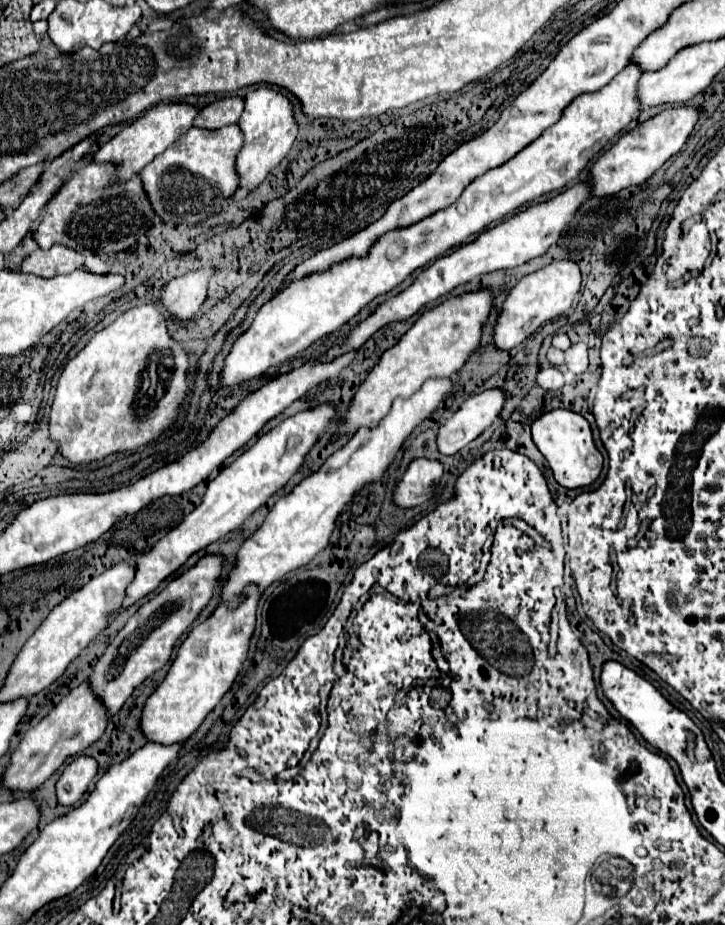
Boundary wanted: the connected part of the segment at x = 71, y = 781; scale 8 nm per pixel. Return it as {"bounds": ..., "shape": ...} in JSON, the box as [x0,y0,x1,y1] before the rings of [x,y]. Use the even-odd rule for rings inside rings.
{"bounds":[57,758,97,806],"shape":[[[75,758],[57,780],[57,802],[63,806],[75,806],[87,792],[95,774],[97,762],[93,758]]]}

